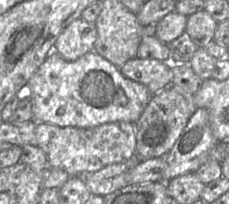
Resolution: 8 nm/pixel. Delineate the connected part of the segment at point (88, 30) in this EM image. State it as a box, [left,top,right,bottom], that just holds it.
[53,18,97,61]

